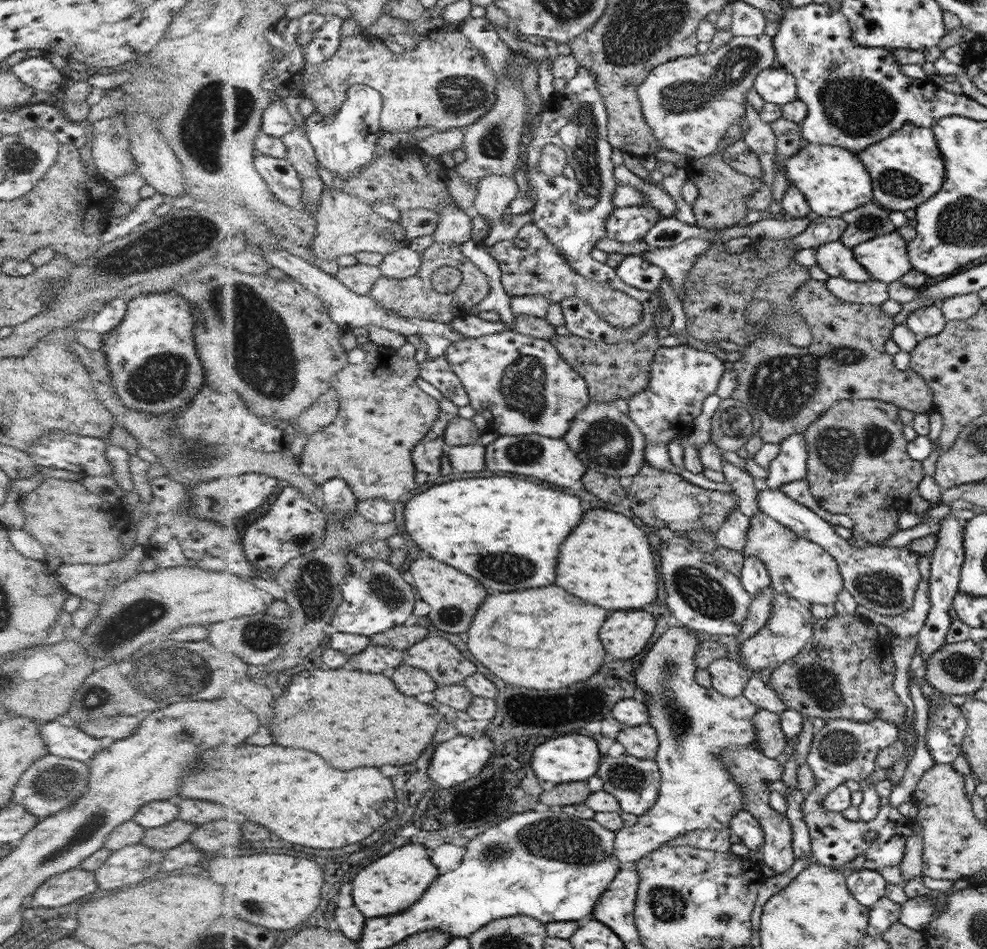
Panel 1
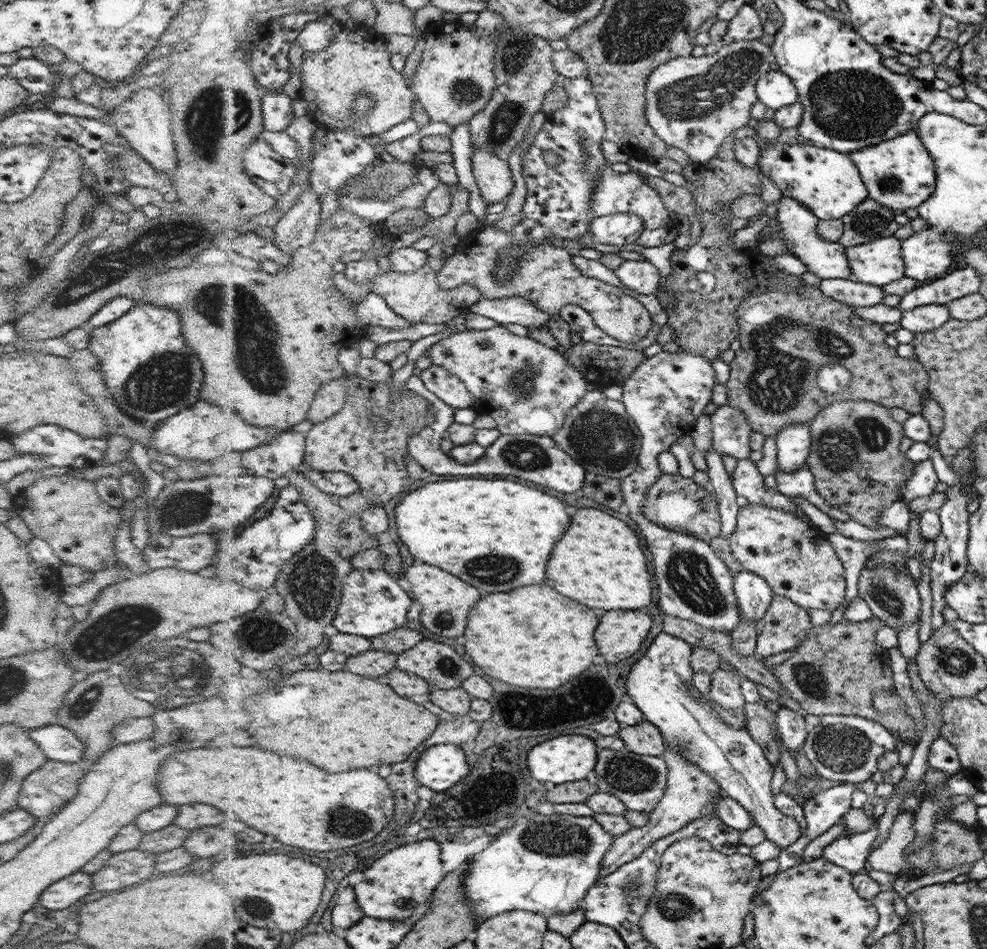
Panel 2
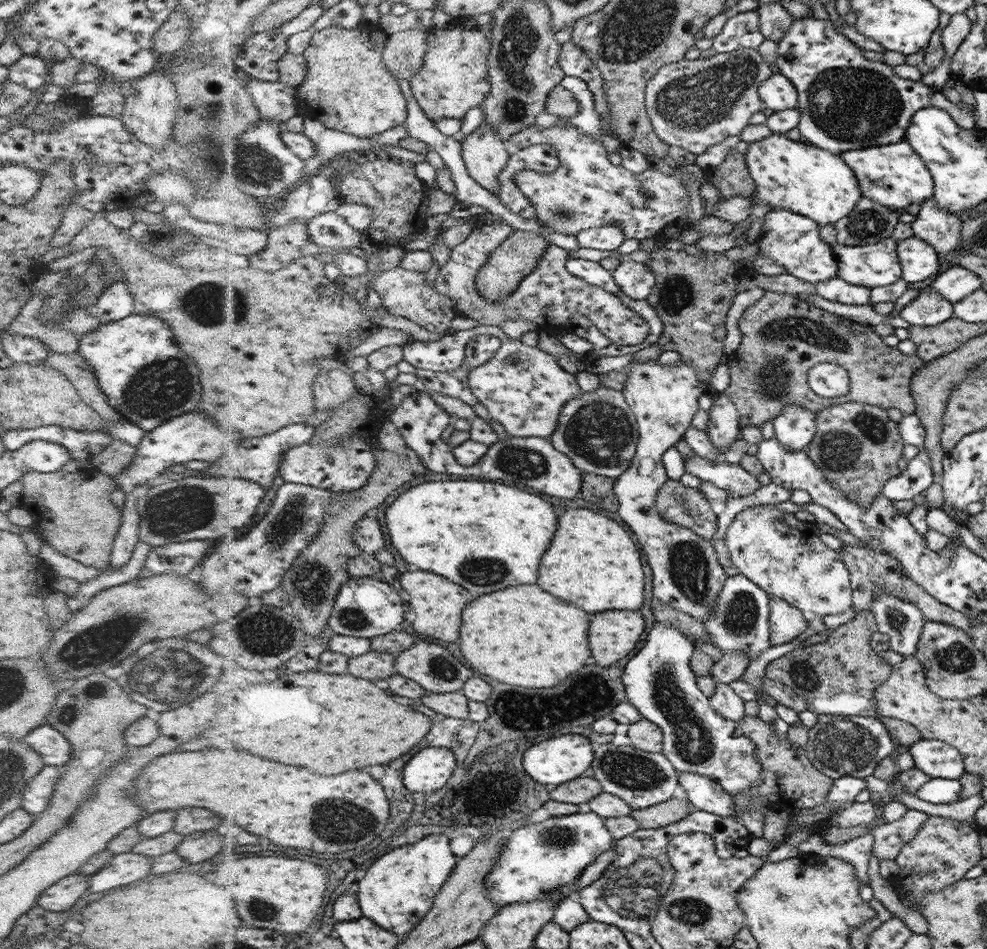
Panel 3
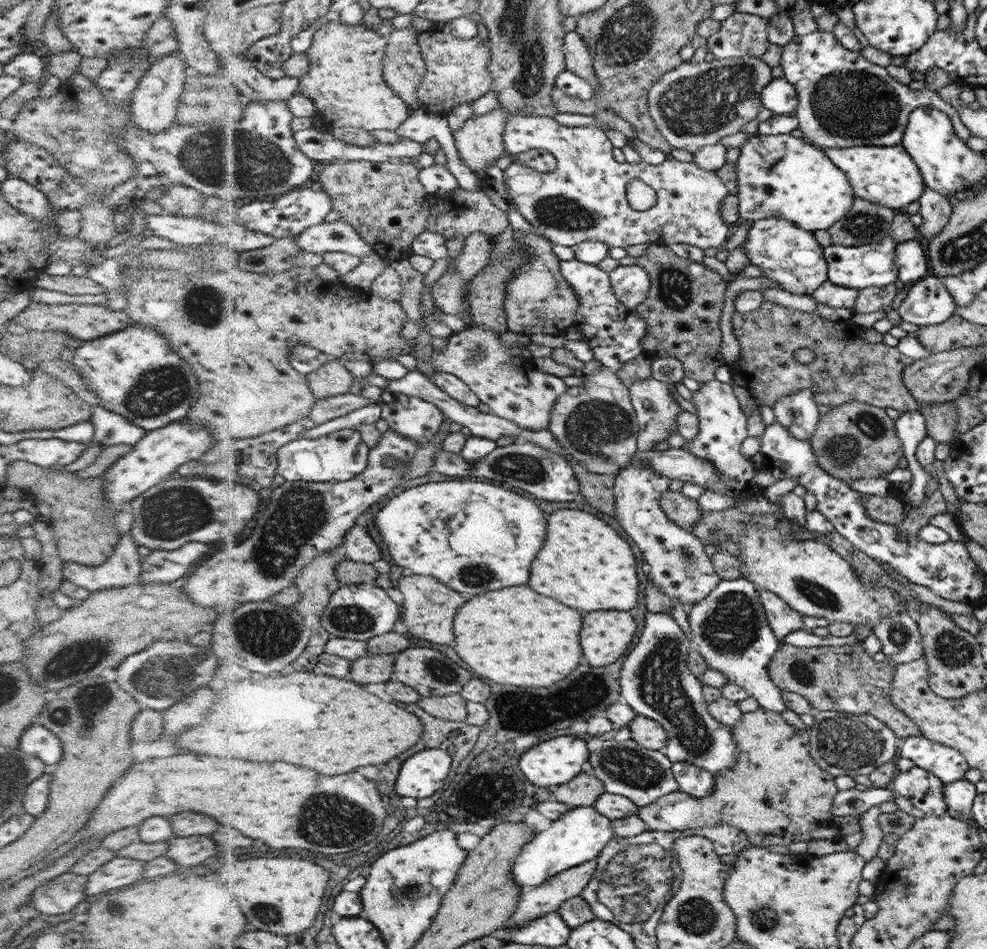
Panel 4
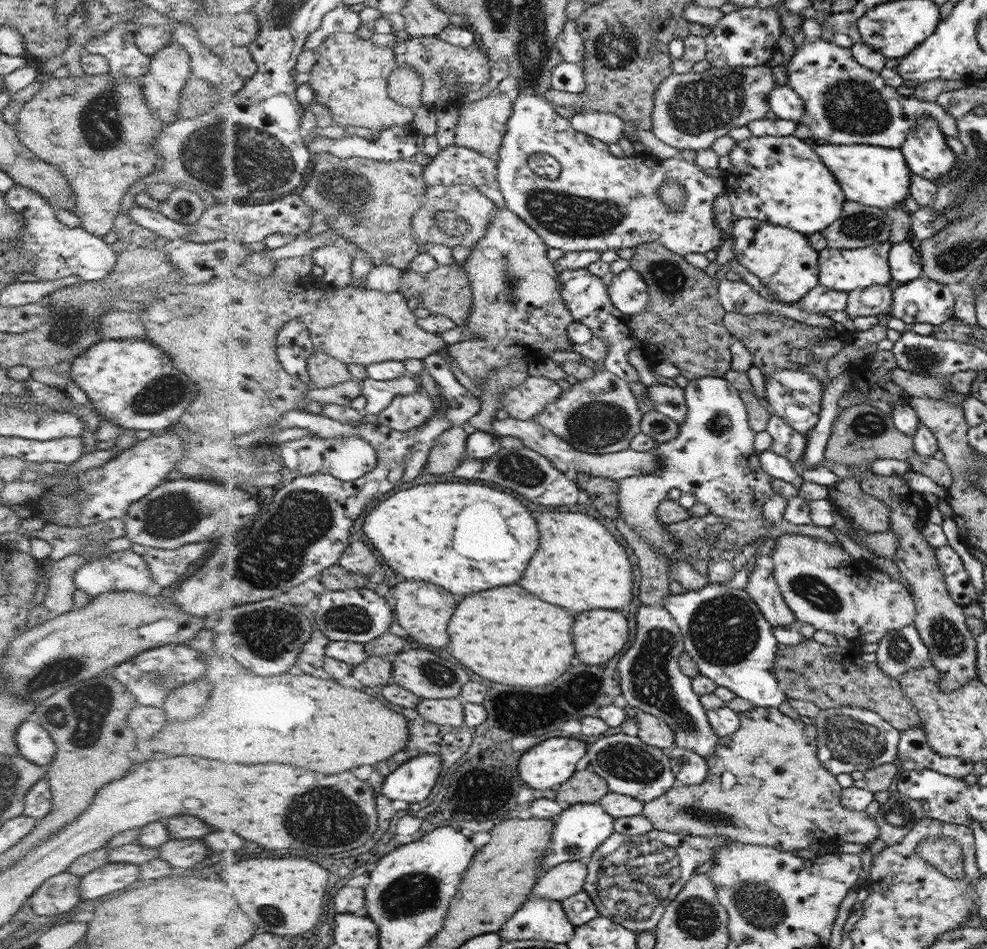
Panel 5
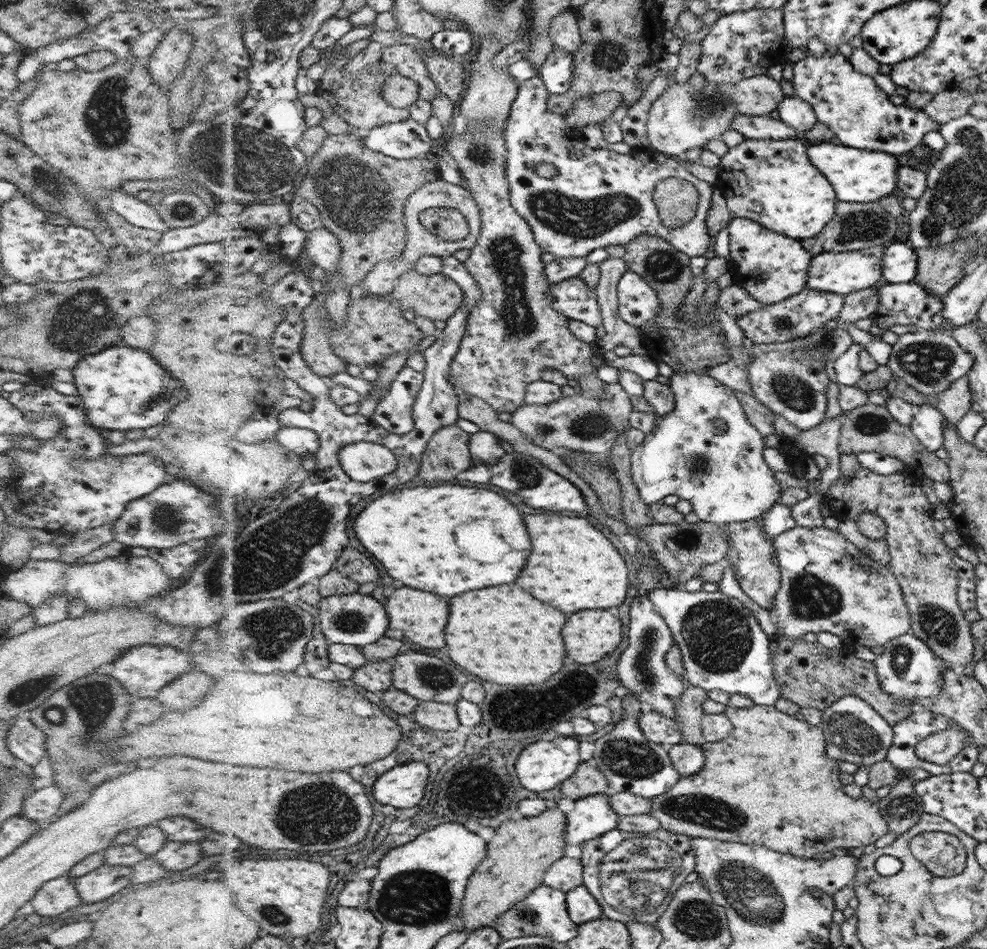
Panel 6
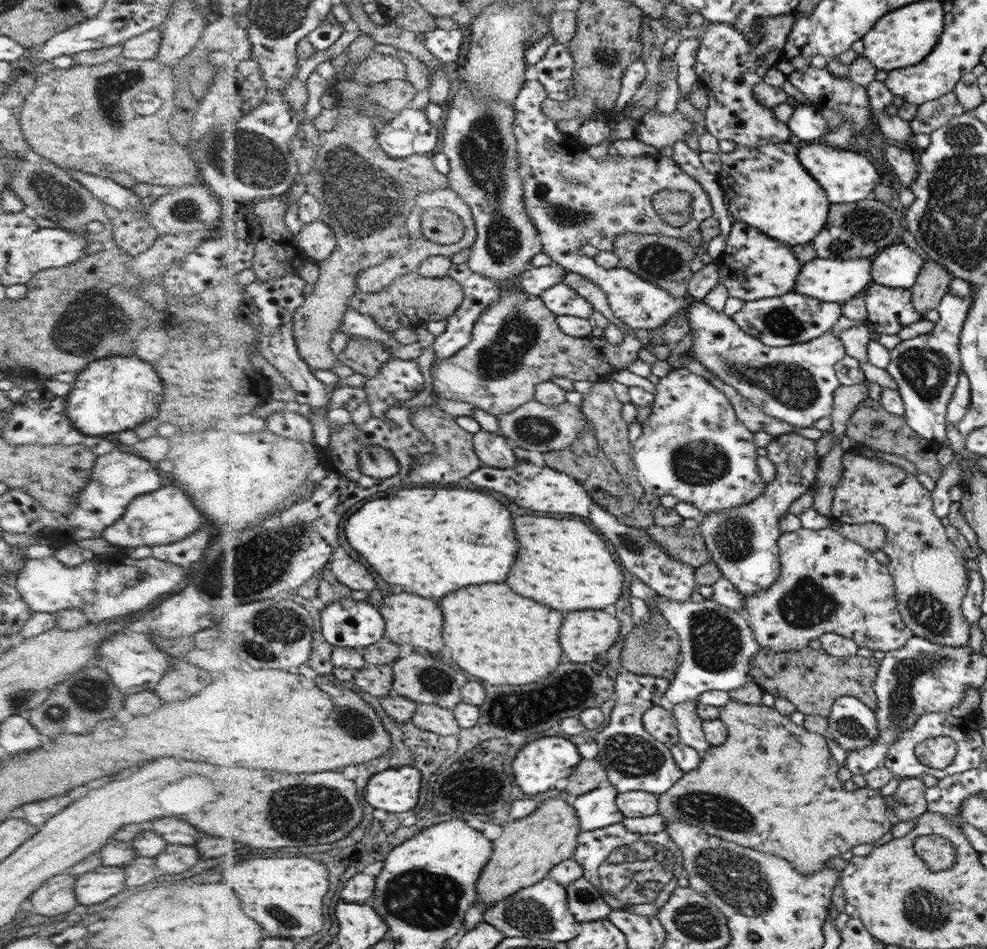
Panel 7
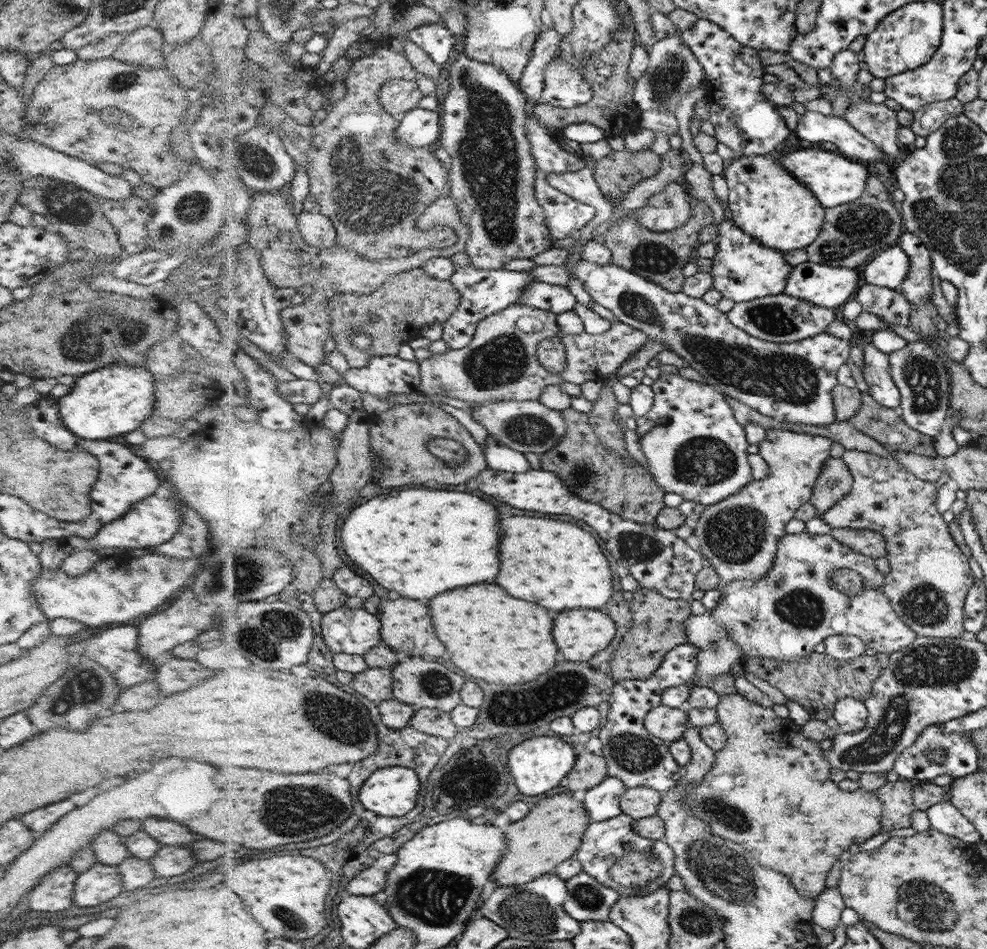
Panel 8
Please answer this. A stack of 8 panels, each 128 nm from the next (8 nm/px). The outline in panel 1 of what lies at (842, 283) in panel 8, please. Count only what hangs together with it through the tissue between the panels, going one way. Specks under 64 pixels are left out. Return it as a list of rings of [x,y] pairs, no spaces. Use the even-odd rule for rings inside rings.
[[[897,230],[864,242],[854,249],[854,253],[872,279],[886,284],[912,269],[908,241]]]

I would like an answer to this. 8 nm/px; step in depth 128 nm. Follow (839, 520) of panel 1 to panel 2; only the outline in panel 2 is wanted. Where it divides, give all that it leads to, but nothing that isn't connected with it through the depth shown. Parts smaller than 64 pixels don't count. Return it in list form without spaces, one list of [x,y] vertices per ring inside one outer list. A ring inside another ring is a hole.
[[[806,465],[802,466],[800,470],[796,470],[796,472],[780,472],[780,468],[778,468],[774,476],[777,480],[776,488],[782,494],[788,495],[792,499],[796,496],[806,498],[810,504],[814,504],[834,520],[844,522],[850,519],[850,514],[832,508],[819,494],[814,483],[814,476]]]

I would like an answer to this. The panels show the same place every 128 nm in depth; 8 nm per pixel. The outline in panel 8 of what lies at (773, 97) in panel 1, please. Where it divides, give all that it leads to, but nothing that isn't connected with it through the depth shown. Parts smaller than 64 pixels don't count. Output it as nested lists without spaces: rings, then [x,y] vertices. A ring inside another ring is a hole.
[[[806,111],[806,114],[800,116],[795,131],[804,141],[835,144],[840,154],[857,163],[871,161],[871,168],[876,160],[889,163],[884,152],[842,117]]]

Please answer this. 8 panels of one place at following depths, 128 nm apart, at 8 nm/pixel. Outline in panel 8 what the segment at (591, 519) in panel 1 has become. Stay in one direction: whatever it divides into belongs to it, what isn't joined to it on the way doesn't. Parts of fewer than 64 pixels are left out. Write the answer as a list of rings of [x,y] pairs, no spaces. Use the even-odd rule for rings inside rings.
[[[510,516],[504,520],[504,574],[496,578],[516,598],[562,612],[572,608],[602,608],[614,594],[612,570],[598,540],[570,522]]]

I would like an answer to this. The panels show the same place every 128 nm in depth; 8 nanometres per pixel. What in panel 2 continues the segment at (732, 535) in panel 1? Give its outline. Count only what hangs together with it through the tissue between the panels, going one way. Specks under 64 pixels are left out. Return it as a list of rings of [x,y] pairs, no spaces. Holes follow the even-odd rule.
[[[714,446],[704,454],[707,463],[706,474],[709,476],[709,490],[718,500],[718,510],[722,522],[721,536],[730,539],[738,524],[740,505],[736,503],[737,494],[732,486],[730,476],[723,465],[722,455],[718,454]]]

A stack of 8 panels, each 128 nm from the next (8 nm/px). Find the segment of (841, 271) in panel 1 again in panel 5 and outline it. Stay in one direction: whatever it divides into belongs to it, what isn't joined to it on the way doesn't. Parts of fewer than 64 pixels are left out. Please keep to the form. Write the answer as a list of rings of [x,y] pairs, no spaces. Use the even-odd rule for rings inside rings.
[[[740,217],[725,240],[733,240],[734,258],[760,278],[778,302],[791,304],[800,301],[819,284],[819,253],[811,247],[808,236],[788,227],[772,225],[768,221]]]

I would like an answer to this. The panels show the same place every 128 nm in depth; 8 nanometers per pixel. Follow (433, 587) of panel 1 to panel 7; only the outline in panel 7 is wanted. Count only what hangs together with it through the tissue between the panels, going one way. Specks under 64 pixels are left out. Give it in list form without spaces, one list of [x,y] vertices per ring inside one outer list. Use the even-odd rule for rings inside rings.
[[[404,592],[404,594],[387,596],[379,610],[386,618],[387,634],[394,643],[410,644],[415,651],[423,651],[431,655],[438,655],[438,652],[446,648],[446,642],[444,642],[446,616],[444,616],[442,606],[436,600]]]

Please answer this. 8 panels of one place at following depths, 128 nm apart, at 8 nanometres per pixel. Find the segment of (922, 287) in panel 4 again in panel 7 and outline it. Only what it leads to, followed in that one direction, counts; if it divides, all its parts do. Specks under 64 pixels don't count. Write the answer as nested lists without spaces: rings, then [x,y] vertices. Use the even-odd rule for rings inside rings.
[[[876,284],[868,288],[868,294],[862,297],[868,311],[868,326],[878,334],[896,335],[905,326],[925,318],[914,309],[913,293],[909,288],[890,288]]]

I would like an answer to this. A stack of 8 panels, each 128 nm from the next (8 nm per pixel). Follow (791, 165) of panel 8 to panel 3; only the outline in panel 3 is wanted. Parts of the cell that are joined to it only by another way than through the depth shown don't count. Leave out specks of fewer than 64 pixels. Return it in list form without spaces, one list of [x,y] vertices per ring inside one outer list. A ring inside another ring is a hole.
[[[905,140],[870,149],[850,150],[842,152],[840,156],[855,172],[861,184],[863,197],[879,202],[880,205],[901,212],[910,204],[921,205],[933,195],[934,182],[931,170],[923,162],[920,154]]]

